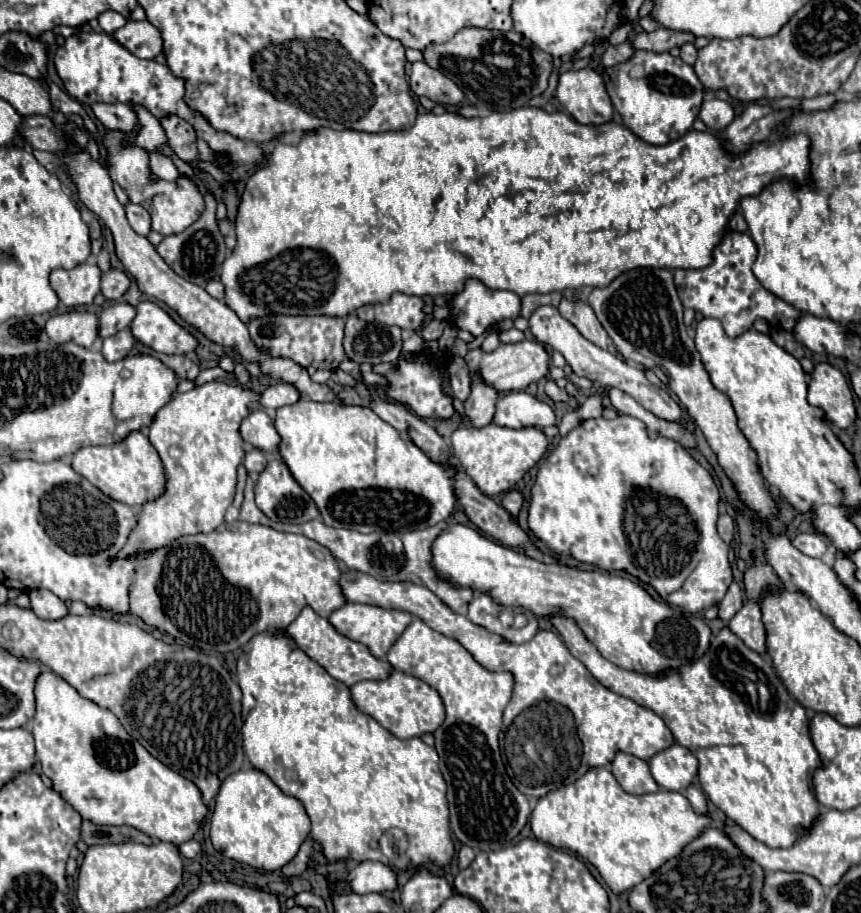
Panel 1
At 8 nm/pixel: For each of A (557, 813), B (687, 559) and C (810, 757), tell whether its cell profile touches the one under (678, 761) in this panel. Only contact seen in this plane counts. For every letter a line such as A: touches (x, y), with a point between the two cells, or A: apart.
A: touches (672, 790)
B: apart
C: touches (693, 754)

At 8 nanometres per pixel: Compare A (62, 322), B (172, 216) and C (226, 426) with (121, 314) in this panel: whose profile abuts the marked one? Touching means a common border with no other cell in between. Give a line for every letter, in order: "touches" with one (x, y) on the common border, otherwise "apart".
A: touches (98, 326)
B: apart
C: apart

